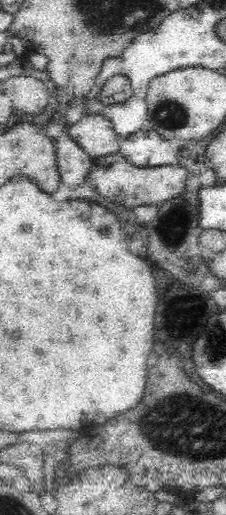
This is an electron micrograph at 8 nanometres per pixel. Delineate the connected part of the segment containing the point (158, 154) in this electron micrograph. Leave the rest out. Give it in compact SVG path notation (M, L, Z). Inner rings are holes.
M148 127L133 132L120 144L118 153L131 164L138 167L173 165L177 167L177 148L175 142L161 137L161 134Z

